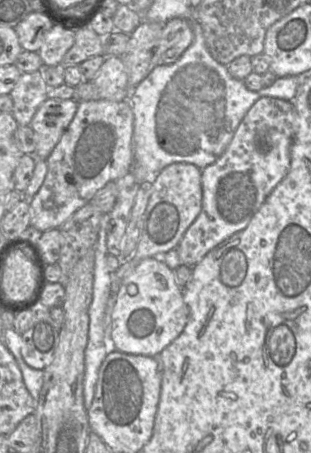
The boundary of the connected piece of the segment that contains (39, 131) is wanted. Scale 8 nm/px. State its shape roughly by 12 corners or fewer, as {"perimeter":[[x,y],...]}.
{"perimeter":[[47,98],[30,123],[36,160],[48,158],[72,121],[75,100]]}

